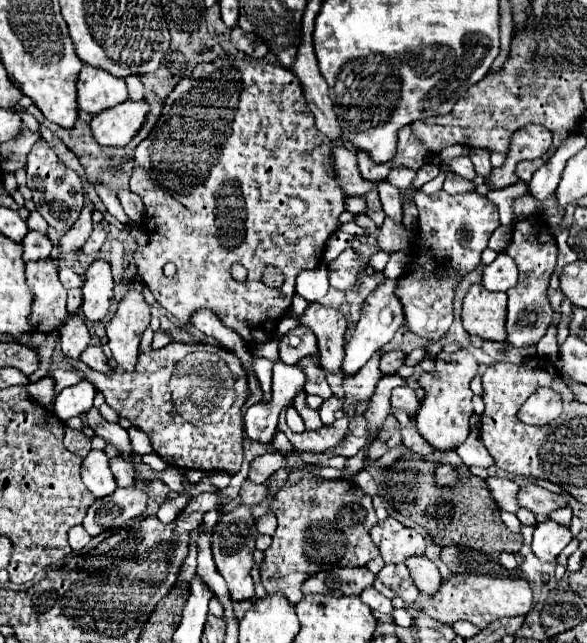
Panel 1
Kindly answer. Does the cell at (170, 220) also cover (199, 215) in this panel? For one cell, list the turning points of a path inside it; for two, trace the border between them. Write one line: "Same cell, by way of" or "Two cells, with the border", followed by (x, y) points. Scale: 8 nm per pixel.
Same cell, by way of (185, 220)

